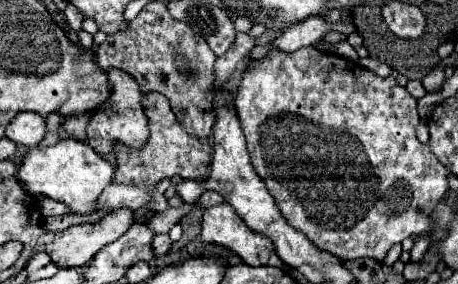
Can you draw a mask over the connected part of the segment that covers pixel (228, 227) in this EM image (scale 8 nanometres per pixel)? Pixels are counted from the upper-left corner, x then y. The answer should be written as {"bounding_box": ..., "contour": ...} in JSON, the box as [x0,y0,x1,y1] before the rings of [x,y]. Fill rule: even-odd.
{"bounding_box":[200,202,284,268],"contour":[[[226,202],[204,210],[200,238],[202,238],[204,242],[214,242],[214,244],[222,244],[222,246],[230,248],[232,252],[236,252],[236,254],[238,254],[246,264],[250,264],[250,266],[280,266],[280,268],[284,266],[284,262],[276,256],[270,238],[266,238],[264,234],[258,234],[258,232],[252,232],[252,230],[242,222],[242,218],[234,212],[234,208],[228,206]]]}

